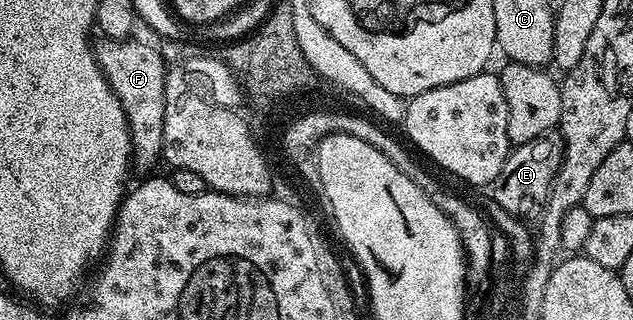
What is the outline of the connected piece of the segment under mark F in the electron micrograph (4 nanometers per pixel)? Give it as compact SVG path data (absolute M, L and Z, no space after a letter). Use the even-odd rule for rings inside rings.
M102 38L94 46L94 55L99 68L104 72L112 92L120 100L130 125L132 162L142 172L150 172L162 158L164 140L164 84L168 63L162 59L161 49L146 42L134 42L120 38Z

